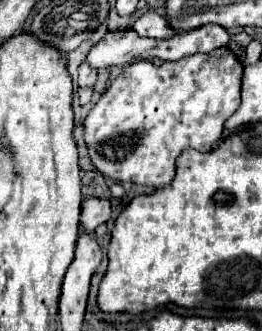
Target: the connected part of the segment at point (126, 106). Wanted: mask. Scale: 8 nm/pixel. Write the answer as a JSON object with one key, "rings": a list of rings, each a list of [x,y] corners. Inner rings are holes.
{"rings":[[[226,47],[206,55],[190,55],[180,61],[164,61],[160,67],[152,65],[152,61],[130,63],[100,95],[84,119],[82,137],[92,165],[118,183],[130,181],[152,189],[168,185],[174,179],[174,163],[182,149],[192,147],[204,153],[220,141],[226,117],[240,105],[240,79],[242,65]]]}

